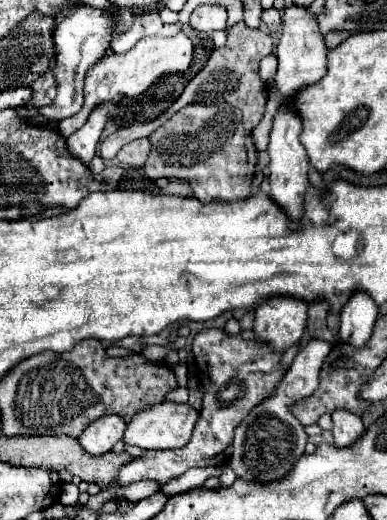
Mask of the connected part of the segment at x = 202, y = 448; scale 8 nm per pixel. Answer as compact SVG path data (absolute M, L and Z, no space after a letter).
M202 329L196 333L192 343L192 353L198 365L198 379L204 389L204 403L194 427L194 435L188 445L174 451L146 451L140 457L134 457L130 463L120 467L118 483L130 485L142 479L154 479L158 483L168 483L170 479L180 477L192 467L208 467L208 465L226 465L228 457L224 451L230 451L234 427L250 413L254 405L258 405L264 397L268 397L274 387L280 383L286 369L280 367L280 355L254 341L244 341L242 337L230 337L222 329Z

